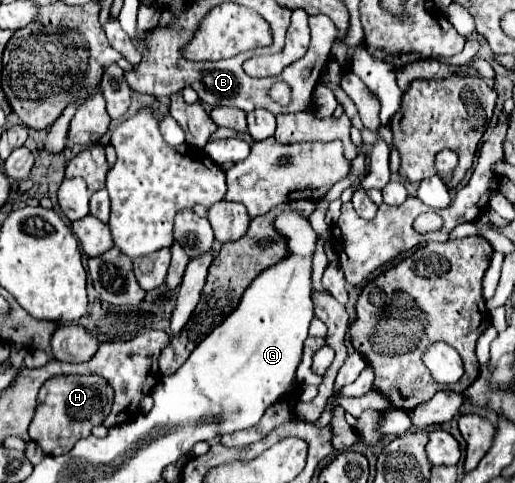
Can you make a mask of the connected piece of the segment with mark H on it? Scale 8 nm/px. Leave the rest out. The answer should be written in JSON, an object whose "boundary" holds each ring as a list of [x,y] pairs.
{"boundary":[[[59,374],[55,378],[49,378],[39,390],[37,410],[29,426],[29,436],[49,456],[67,454],[75,446],[77,440],[91,436],[91,430],[103,424],[103,420],[107,418],[111,410],[111,404],[113,404],[113,390],[103,376],[99,374],[89,374],[89,376]]]}

